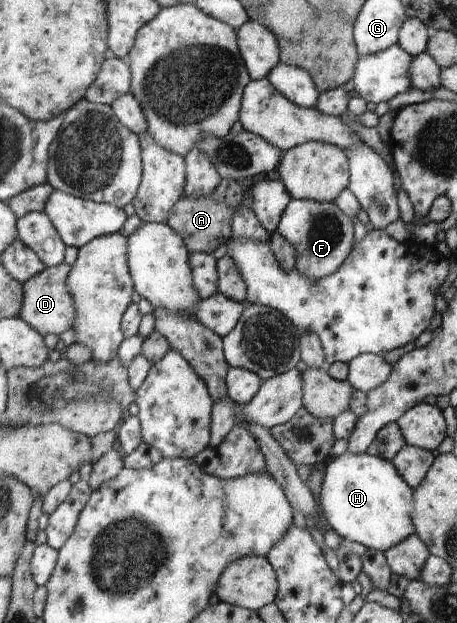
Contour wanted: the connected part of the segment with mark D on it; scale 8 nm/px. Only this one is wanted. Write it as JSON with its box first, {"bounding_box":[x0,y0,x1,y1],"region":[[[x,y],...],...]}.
{"bounding_box":[21,263,77,336],"region":[[[63,263],[58,267],[45,267],[38,275],[24,283],[25,303],[21,311],[21,319],[43,336],[53,334],[60,336],[63,331],[74,325],[77,317],[73,299],[66,285],[70,273],[70,265]]]}

